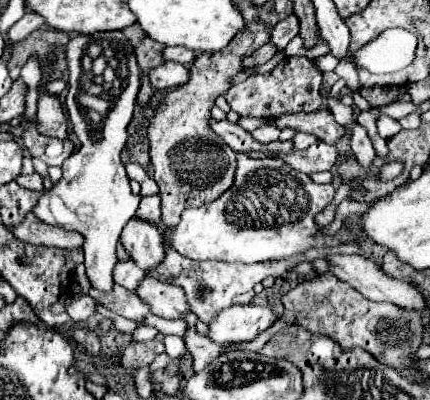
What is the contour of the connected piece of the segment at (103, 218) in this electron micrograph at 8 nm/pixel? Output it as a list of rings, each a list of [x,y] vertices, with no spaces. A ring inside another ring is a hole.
[[[75,36],[67,44],[67,62],[69,62],[69,94],[67,94],[67,110],[69,120],[73,124],[73,132],[81,140],[81,148],[71,154],[63,162],[63,176],[61,180],[39,198],[39,204],[33,208],[35,216],[43,220],[45,224],[53,224],[59,228],[67,228],[73,232],[83,234],[83,254],[85,254],[85,270],[91,288],[101,292],[111,292],[113,288],[113,268],[117,264],[115,246],[119,242],[123,226],[135,216],[135,210],[139,206],[141,196],[135,196],[129,188],[129,180],[125,174],[125,166],[121,162],[121,150],[127,142],[127,124],[131,122],[137,92],[139,92],[139,64],[133,54],[133,50],[127,46],[127,68],[129,78],[123,92],[115,99],[114,106],[109,109],[107,116],[103,118],[101,134],[89,134],[89,122],[83,122],[83,110],[77,104],[77,90],[79,90],[79,78],[81,78],[81,58],[87,52],[87,46],[97,40],[97,36]]]

